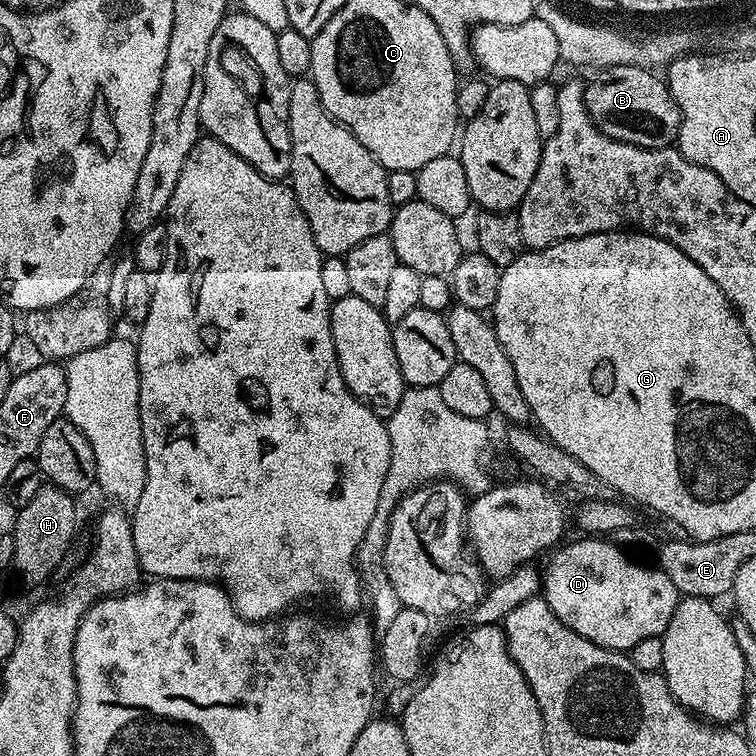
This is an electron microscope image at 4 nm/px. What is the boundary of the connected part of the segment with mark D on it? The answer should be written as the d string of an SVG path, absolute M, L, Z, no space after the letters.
M580 539L584 540L557 547L548 569L543 569L542 598L552 613L570 630L603 648L631 650L642 638L663 637L682 599L674 582L659 568L631 560L611 539Z

